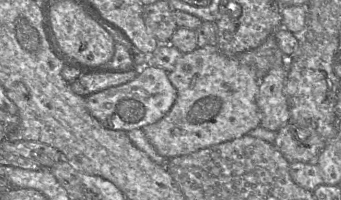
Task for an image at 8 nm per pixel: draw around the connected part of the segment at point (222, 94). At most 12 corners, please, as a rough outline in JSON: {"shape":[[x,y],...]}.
{"shape":[[217,45],[181,55],[162,119],[167,159],[260,126],[262,78]]}

